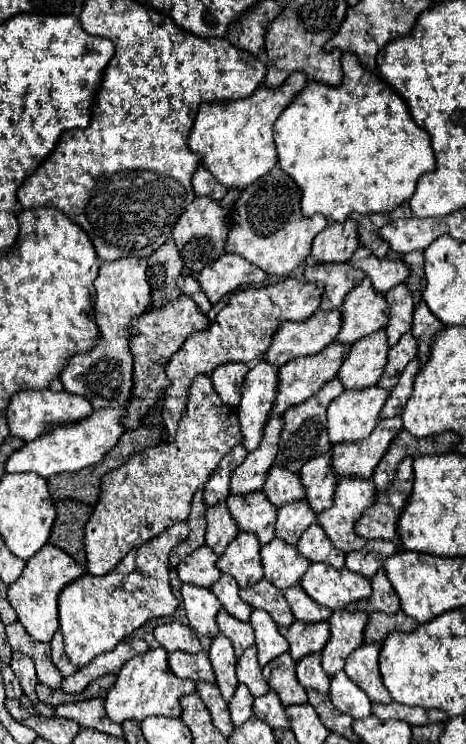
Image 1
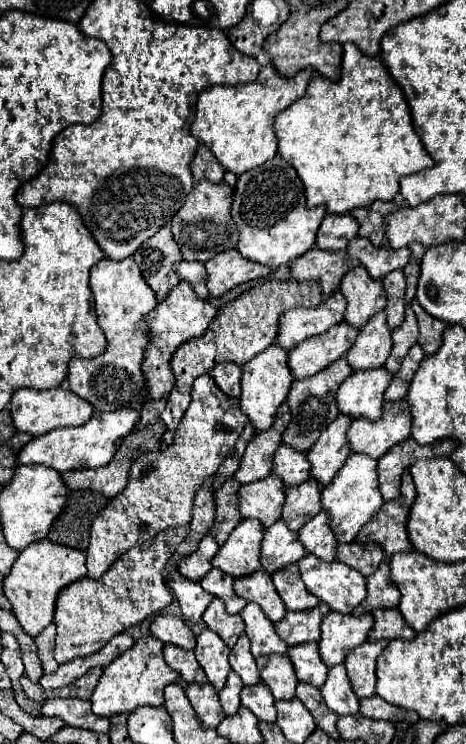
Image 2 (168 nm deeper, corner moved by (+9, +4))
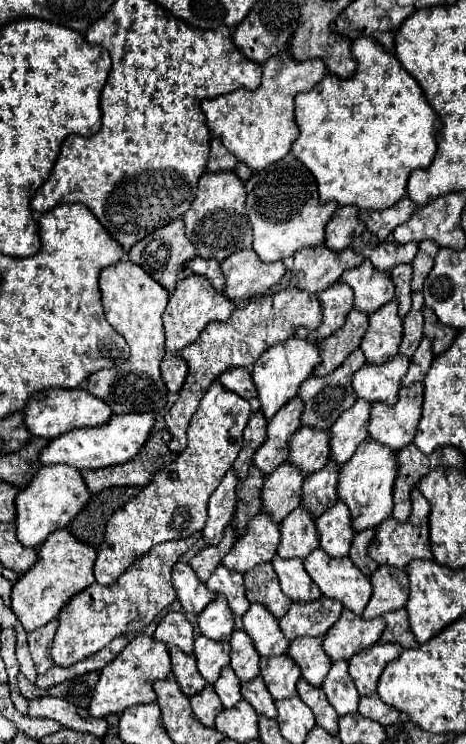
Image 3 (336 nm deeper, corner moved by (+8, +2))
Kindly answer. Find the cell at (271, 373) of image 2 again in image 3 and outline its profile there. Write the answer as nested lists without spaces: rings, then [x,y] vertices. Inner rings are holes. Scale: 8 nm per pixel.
[[[291,337],[279,345],[273,345],[271,349],[267,349],[267,353],[261,353],[257,357],[257,361],[253,363],[253,383],[257,389],[257,401],[259,401],[259,409],[265,415],[267,421],[271,421],[275,417],[275,413],[297,395],[299,385],[311,375],[311,371],[319,365],[319,349],[315,343],[309,343],[305,339],[297,339]]]

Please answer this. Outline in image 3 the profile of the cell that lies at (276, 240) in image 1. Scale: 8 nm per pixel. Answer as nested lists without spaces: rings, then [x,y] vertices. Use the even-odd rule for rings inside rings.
[[[293,153],[253,173],[245,183],[247,219],[253,227],[253,251],[261,261],[273,263],[293,257],[303,247],[317,247],[325,239],[325,225],[337,209],[335,203],[319,203],[317,185],[309,169],[295,159]]]

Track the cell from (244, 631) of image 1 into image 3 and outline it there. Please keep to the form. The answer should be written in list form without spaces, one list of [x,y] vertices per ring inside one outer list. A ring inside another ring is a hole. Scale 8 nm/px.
[[[217,595],[217,599],[203,609],[199,615],[199,629],[205,637],[213,641],[229,641],[235,629],[235,615],[231,613],[227,599]]]

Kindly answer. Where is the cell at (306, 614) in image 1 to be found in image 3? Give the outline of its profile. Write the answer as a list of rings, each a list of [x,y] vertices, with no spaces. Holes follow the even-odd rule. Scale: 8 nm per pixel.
[[[273,557],[275,573],[281,581],[281,591],[295,603],[311,603],[321,597],[319,587],[313,583],[313,579],[303,569],[301,559],[281,559]]]

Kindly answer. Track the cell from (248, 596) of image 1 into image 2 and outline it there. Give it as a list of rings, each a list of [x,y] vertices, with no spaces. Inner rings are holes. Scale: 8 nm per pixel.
[[[258,569],[252,575],[238,577],[234,581],[234,591],[236,591],[236,595],[244,597],[246,601],[258,603],[262,607],[262,611],[274,623],[278,623],[284,617],[284,613],[286,613],[284,601],[276,593],[276,587],[272,583],[272,575],[266,569]]]

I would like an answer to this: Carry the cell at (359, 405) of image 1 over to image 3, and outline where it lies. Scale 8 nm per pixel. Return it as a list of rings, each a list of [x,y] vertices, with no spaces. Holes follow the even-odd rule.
[[[395,355],[391,361],[383,365],[363,365],[353,375],[353,393],[357,399],[365,399],[369,403],[385,403],[395,405],[397,391],[401,387],[401,379],[409,367],[409,359],[403,355]]]

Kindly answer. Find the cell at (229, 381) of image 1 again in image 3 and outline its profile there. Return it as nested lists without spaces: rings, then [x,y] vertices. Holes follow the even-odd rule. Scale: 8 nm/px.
[[[227,369],[219,377],[219,383],[243,399],[255,399],[255,385],[251,385],[251,375],[247,369]]]

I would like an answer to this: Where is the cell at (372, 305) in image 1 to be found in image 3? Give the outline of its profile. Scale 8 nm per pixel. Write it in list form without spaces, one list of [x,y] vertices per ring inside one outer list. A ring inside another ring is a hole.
[[[363,261],[355,269],[347,269],[341,281],[355,293],[355,309],[361,313],[375,313],[393,299],[393,285],[389,273],[379,273],[369,261]]]

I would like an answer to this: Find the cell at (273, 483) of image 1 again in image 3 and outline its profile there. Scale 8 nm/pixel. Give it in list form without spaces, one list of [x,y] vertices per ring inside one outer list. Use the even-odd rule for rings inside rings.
[[[297,429],[289,441],[289,459],[293,467],[297,467],[305,477],[323,469],[329,463],[327,449],[327,433],[319,433],[317,429]]]

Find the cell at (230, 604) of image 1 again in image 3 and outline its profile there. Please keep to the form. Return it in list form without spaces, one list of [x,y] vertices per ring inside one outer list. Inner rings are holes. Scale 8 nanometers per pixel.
[[[219,565],[205,585],[207,585],[209,591],[225,595],[227,601],[229,601],[229,607],[235,615],[247,613],[251,603],[245,597],[245,587],[243,587],[243,575],[241,573]]]

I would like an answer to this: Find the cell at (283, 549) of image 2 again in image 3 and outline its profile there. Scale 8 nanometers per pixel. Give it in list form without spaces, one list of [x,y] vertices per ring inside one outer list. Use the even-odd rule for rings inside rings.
[[[297,507],[279,523],[279,531],[281,543],[277,547],[277,557],[281,559],[305,559],[313,549],[319,547],[313,519],[301,507]]]

